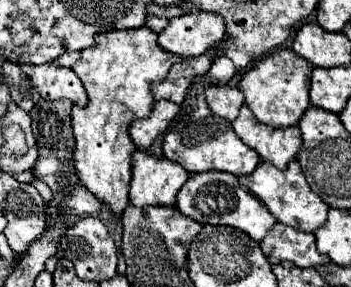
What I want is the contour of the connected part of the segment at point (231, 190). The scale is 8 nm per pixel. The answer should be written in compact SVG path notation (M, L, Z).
M206 171L190 175L190 179L178 191L176 209L202 225L210 223L210 225L228 225L240 229L246 235L250 235L254 241L262 241L276 223L270 211L266 211L266 207L254 195L250 195L250 191L240 187L238 177L222 171Z

